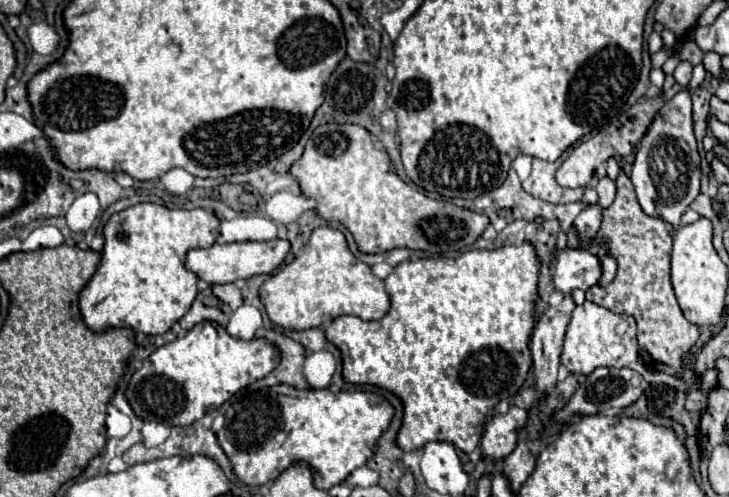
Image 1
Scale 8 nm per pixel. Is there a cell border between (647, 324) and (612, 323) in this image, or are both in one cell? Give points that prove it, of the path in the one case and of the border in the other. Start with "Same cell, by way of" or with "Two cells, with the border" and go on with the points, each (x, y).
Two cells, with the border (585, 300), (598, 304), (598, 306), (603, 306), (616, 314), (632, 316), (637, 324), (637, 341), (643, 361), (650, 368), (675, 375)

